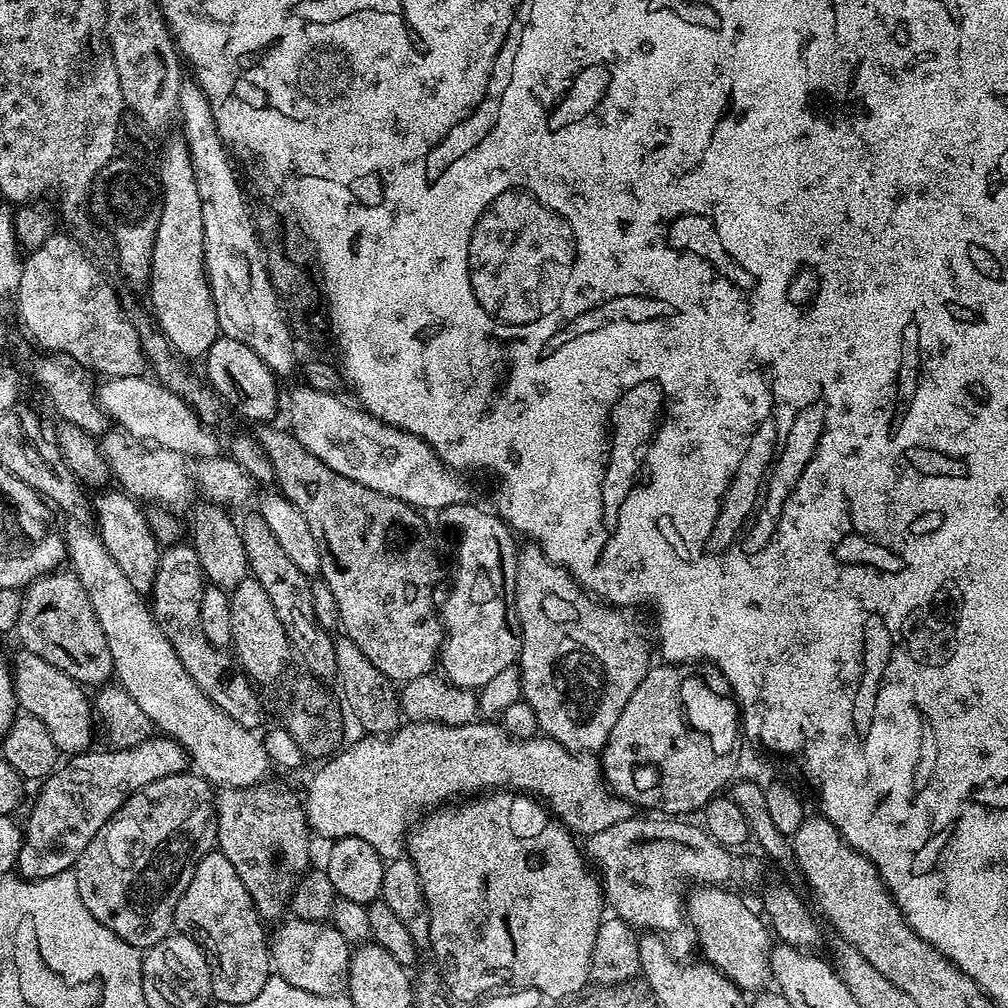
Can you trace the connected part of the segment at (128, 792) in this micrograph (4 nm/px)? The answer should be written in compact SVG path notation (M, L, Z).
M153 734L147 740L138 742L138 746L129 748L109 747L108 752L89 750L69 755L68 760L59 765L56 771L45 776L39 785L40 793L32 804L32 813L28 816L28 825L22 828L22 839L15 871L25 880L41 880L52 878L54 874L69 871L75 865L76 859L90 846L90 838L110 822L110 818L127 802L142 786L150 786L150 782L158 782L158 778L173 776L179 772L187 772L190 768L188 752L173 740L171 736Z

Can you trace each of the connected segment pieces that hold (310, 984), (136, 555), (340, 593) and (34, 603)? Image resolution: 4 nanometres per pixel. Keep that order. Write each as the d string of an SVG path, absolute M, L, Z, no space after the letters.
M285 919L279 925L281 928L270 936L270 955L275 975L290 982L290 986L298 986L298 990L306 990L306 994L341 995L348 986L348 967L353 954L350 942L331 923L291 919Z
M123 490L108 491L101 491L99 493L101 496L91 501L94 524L100 527L98 529L100 541L106 546L106 550L110 550L110 558L118 562L122 574L126 574L130 586L141 594L151 593L152 583L158 574L162 546L154 538L147 517L143 510L141 512L139 509L141 507L137 501Z
M266 429L258 444L277 474L283 473L283 468L292 460L292 476L277 475L274 484L291 504L298 506L314 533L320 555L319 575L329 584L338 602L339 627L343 635L350 637L358 650L362 650L362 654L393 682L429 675L437 667L440 650L444 647L444 622L430 620L428 608L400 608L394 590L396 544L391 543L393 525L397 520L418 520L417 513L400 500L335 473L314 454L308 453L301 442L293 440L291 431L283 430Z
M57 570L47 576L41 576L28 585L23 598L22 614L18 614L15 631L15 635L20 636L21 642L24 643L21 644L23 651L38 654L38 658L46 658L50 666L58 666L62 674L70 674L70 678L77 680L81 686L104 686L113 679L110 646L106 646L106 634L102 634L98 614L94 614L94 606L75 572Z

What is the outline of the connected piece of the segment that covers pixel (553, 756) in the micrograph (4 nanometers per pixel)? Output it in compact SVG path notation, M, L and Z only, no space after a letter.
M417 720L401 723L395 732L386 736L364 734L359 738L361 740L354 741L349 748L341 747L327 757L321 763L324 765L313 774L308 793L302 796L304 816L309 829L315 835L317 832L325 836L325 841L340 840L343 836L362 838L370 842L374 850L378 850L385 862L402 856L410 831L408 819L415 812L423 813L447 805L457 798L472 798L489 790L511 790L539 798L549 813L569 832L584 838L634 816L632 803L617 796L604 781L604 769L595 755L566 750L566 746L543 734L534 735L528 740L513 740L496 722L446 726L435 724L433 720Z

